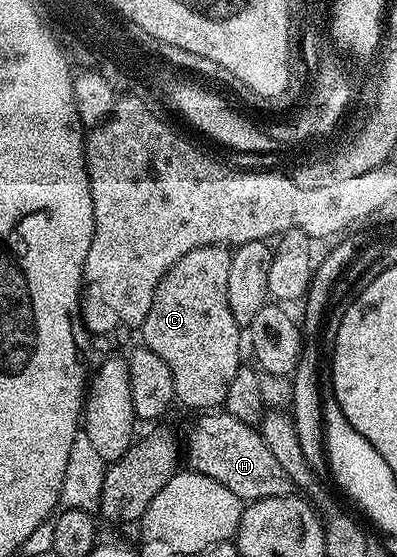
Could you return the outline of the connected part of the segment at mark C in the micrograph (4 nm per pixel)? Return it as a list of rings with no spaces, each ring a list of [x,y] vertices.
[[[216,244],[183,254],[163,274],[151,310],[147,310],[147,318],[139,326],[144,347],[159,354],[167,362],[167,370],[171,370],[178,405],[201,408],[197,410],[224,405],[227,386],[231,386],[231,378],[242,367],[243,328],[235,322],[235,314],[231,314],[227,302],[227,274],[232,257],[228,247]]]

